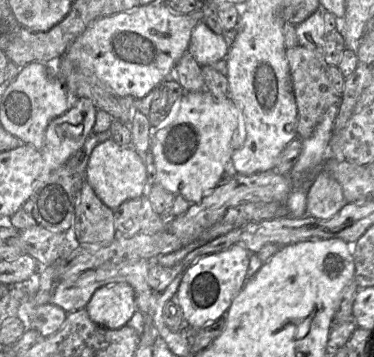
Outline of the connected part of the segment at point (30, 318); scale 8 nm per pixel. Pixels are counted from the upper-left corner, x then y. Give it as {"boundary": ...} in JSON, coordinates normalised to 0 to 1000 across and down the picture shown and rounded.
{"boundary":[[[136,849],[70,871],[56,852],[56,880],[45,888],[67,905],[67,922],[94,922],[123,947],[152,933],[171,910],[182,877]]]}

